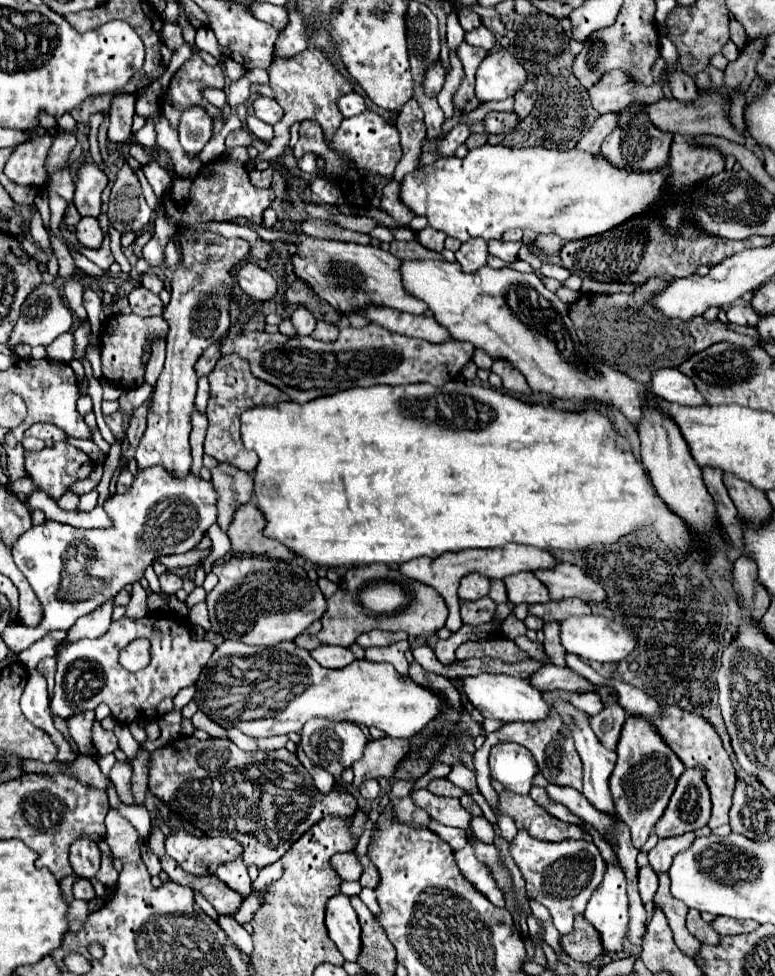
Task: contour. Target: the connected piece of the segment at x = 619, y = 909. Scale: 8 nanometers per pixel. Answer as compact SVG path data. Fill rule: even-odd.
M618 860L606 864L604 880L592 894L584 916L600 932L606 952L618 954L624 950L624 936L628 928L628 894L626 878Z

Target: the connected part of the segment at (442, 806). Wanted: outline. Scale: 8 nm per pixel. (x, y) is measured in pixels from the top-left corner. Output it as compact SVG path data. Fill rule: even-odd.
M420 788L420 790L412 792L412 800L416 806L424 808L440 824L462 828L466 832L468 840L476 840L474 832L470 830L472 816L462 808L462 804L456 798L442 798L442 796L428 792L426 788Z

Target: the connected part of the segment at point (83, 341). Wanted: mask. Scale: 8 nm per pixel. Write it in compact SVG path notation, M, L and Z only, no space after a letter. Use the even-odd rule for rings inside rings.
M86 322L84 326L78 326L74 332L75 339L75 356L74 359L82 359L85 354L85 349L88 345L88 332L90 332L90 324Z

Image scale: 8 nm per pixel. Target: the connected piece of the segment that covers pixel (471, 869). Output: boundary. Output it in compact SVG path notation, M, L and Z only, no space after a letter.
M468 844L464 850L456 852L454 858L456 858L456 864L458 864L460 872L466 876L468 882L472 882L472 886L474 886L478 892L482 892L482 894L484 894L494 906L498 906L498 908L504 908L504 906L506 906L506 900L504 900L504 896L500 894L500 890L496 888L496 882L492 880L488 868L476 860L472 844Z

